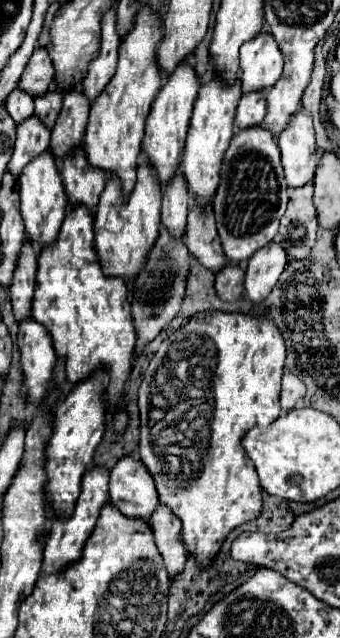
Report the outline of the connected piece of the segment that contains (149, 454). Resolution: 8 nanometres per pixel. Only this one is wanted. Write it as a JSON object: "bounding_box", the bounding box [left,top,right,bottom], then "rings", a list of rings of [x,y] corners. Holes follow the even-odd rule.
{"bounding_box":[109,311,285,567],"rings":[[[207,311],[191,317],[183,327],[169,335],[161,343],[159,351],[153,355],[139,387],[141,459],[137,459],[135,455],[123,455],[111,469],[109,499],[113,501],[113,505],[119,507],[123,515],[141,517],[149,521],[149,515],[153,513],[157,503],[159,501],[165,503],[183,521],[181,539],[185,541],[187,551],[197,557],[201,567],[209,565],[209,561],[217,555],[221,543],[225,541],[227,533],[233,527],[251,521],[261,513],[261,485],[255,467],[251,465],[241,447],[241,437],[247,431],[247,427],[253,425],[267,427],[271,419],[281,415],[279,391],[283,363],[285,363],[283,335],[277,329],[277,325],[267,317]],[[167,447],[207,447],[207,453],[203,451],[199,461],[191,461],[193,467],[197,463],[199,465],[187,475],[183,471],[185,461],[189,461],[187,457],[183,457],[181,469],[173,467],[173,471],[165,471]]]}

